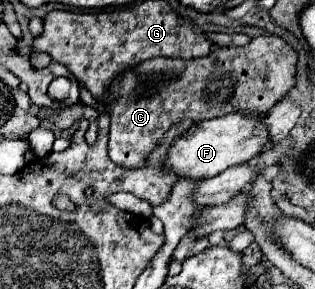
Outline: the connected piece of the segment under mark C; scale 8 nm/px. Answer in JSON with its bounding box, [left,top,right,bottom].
[103,34,297,168]

